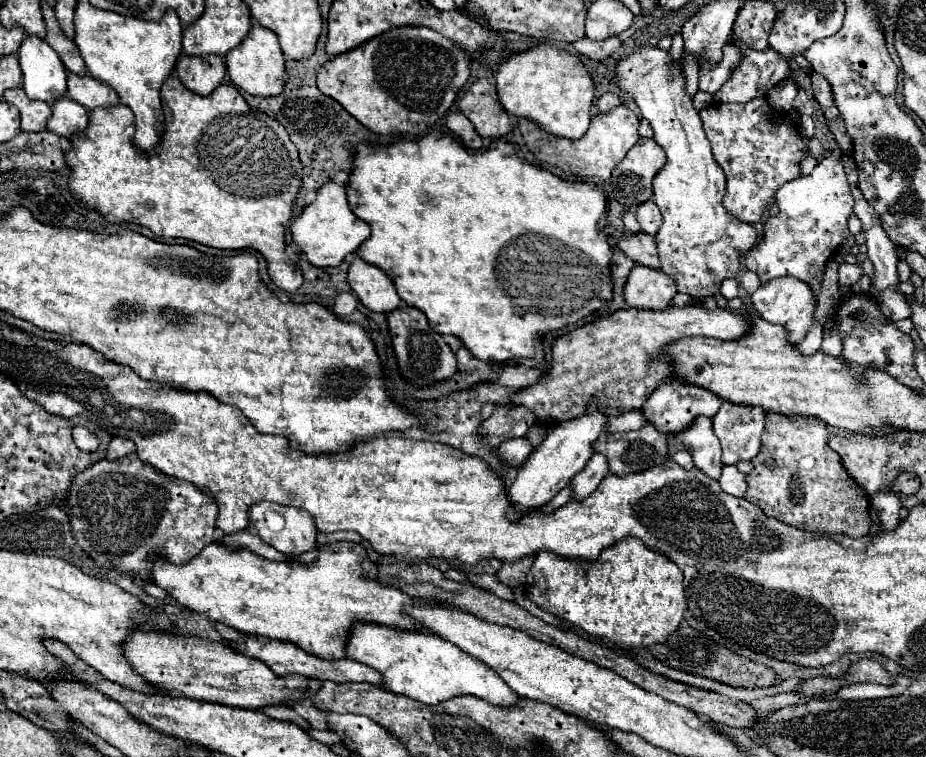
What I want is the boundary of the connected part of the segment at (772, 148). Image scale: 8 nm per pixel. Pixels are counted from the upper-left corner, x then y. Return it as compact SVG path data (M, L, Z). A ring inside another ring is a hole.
M756 98L746 104L710 104L700 110L706 138L712 144L716 162L726 174L724 208L740 222L760 222L764 210L772 204L772 198L780 184L800 176L800 164L808 156L822 160L824 146L818 138L806 138L794 126L786 112L772 110L766 98Z

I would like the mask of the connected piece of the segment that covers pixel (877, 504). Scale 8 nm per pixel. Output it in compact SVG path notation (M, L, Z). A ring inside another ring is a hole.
M876 492L870 496L870 504L872 504L872 510L876 510L878 518L880 518L880 524L884 530L894 530L900 522L900 508L902 508L902 502L898 498L898 494L894 492Z

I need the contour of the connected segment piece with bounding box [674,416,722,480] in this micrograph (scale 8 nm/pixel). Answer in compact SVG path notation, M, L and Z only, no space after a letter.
M696 418L690 428L682 430L680 434L674 434L682 442L682 446L692 454L696 468L700 468L706 476L718 480L722 462L720 462L720 442L712 432L712 420L710 418Z

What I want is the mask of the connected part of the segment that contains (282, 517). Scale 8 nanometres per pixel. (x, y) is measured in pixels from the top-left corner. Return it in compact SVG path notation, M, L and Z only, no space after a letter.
M256 502L248 510L250 514L250 528L254 534L258 534L266 544L274 546L278 552L284 554L302 554L306 550L312 550L316 546L316 526L312 522L312 516L306 510L292 508L292 506L280 506L272 502Z

